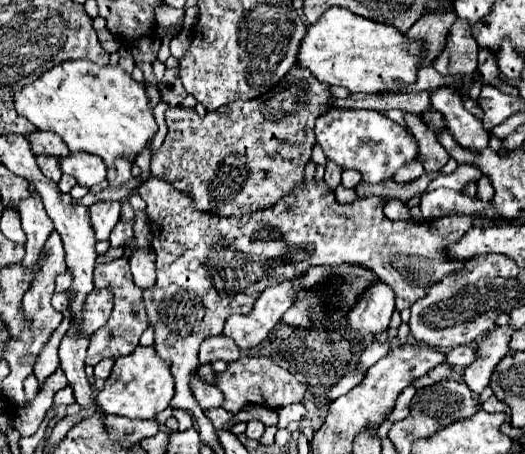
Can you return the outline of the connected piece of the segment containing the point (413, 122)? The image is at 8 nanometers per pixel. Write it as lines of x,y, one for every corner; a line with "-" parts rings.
403,113
405,117
405,125
411,129
411,133
417,137
419,141
419,159
425,167
425,171
439,171
447,161
449,161
449,153
439,145
437,137
433,135
433,131
421,121
419,115
415,113

